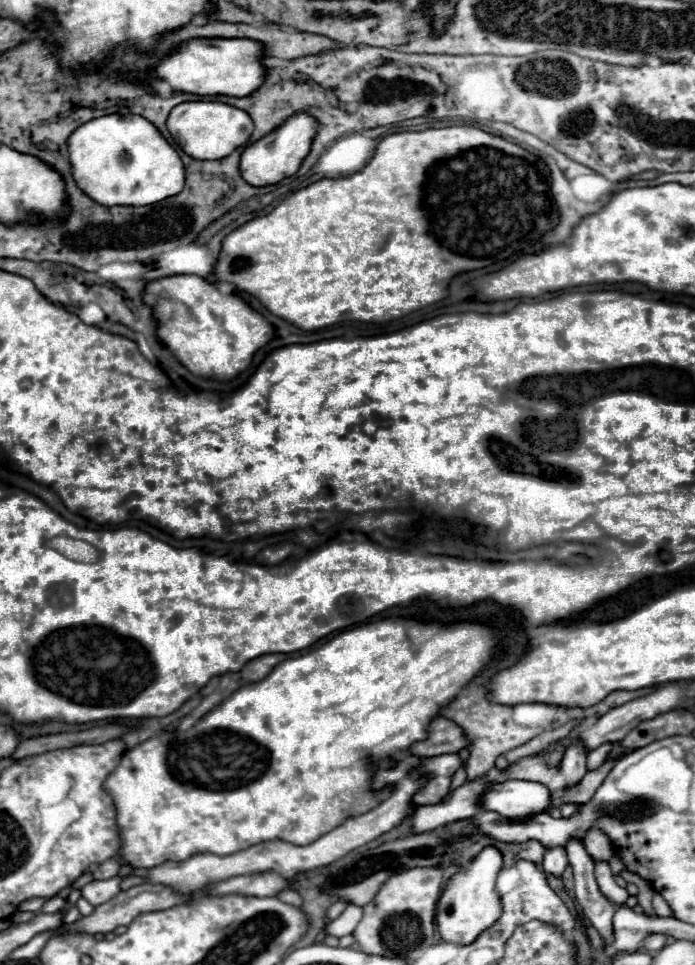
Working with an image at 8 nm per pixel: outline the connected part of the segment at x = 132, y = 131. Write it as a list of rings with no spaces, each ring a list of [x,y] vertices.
[[[108,114],[70,134],[68,160],[76,186],[102,206],[146,206],[176,196],[184,188],[184,164],[178,152],[146,118]]]

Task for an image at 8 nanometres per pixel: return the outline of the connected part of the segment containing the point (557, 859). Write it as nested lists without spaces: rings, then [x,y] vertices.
[[[554,846],[554,848],[550,848],[550,850],[544,852],[544,862],[542,862],[544,872],[554,874],[554,876],[562,876],[562,872],[564,872],[566,866],[568,866],[566,848],[562,848],[562,846]]]

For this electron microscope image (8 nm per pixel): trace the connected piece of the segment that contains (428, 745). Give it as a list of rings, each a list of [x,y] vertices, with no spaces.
[[[436,716],[428,726],[428,736],[422,742],[414,742],[408,748],[408,754],[430,758],[448,752],[460,752],[466,746],[470,746],[470,740],[466,738],[466,734],[462,734],[462,728],[448,718]]]

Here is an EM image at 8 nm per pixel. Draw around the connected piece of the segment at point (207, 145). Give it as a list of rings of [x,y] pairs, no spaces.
[[[198,100],[198,102],[182,102],[176,108],[172,108],[168,116],[168,132],[176,140],[176,144],[192,158],[196,160],[220,160],[228,156],[232,150],[242,146],[250,134],[254,124],[250,122],[250,116],[230,104],[216,102],[216,100]]]

